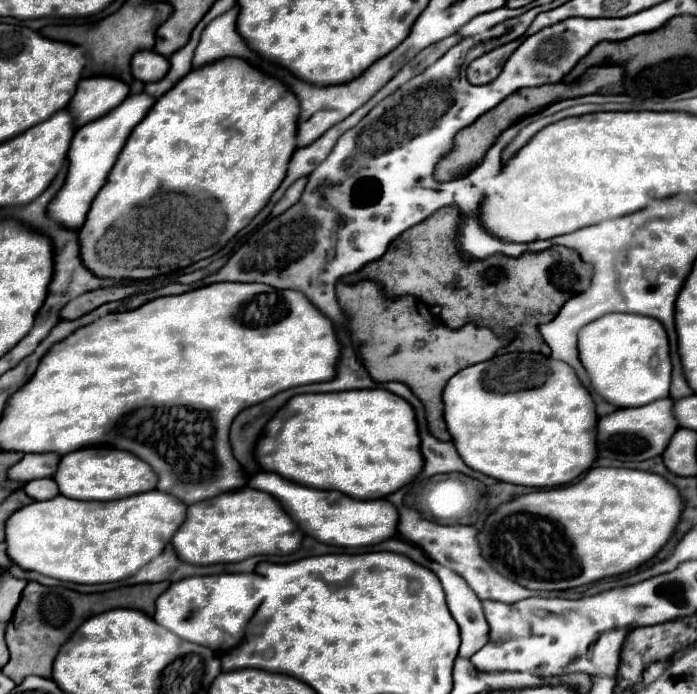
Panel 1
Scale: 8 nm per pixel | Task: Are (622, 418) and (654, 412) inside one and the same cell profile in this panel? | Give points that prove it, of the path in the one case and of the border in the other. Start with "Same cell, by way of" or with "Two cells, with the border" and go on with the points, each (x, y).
Same cell, by way of (638, 416)

